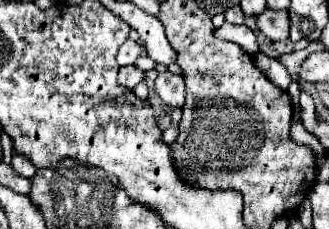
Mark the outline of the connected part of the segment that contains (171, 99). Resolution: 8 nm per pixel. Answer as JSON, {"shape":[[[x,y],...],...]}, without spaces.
{"shape":[[[160,73],[156,79],[156,93],[160,99],[172,107],[184,105],[184,79],[176,73]]]}

